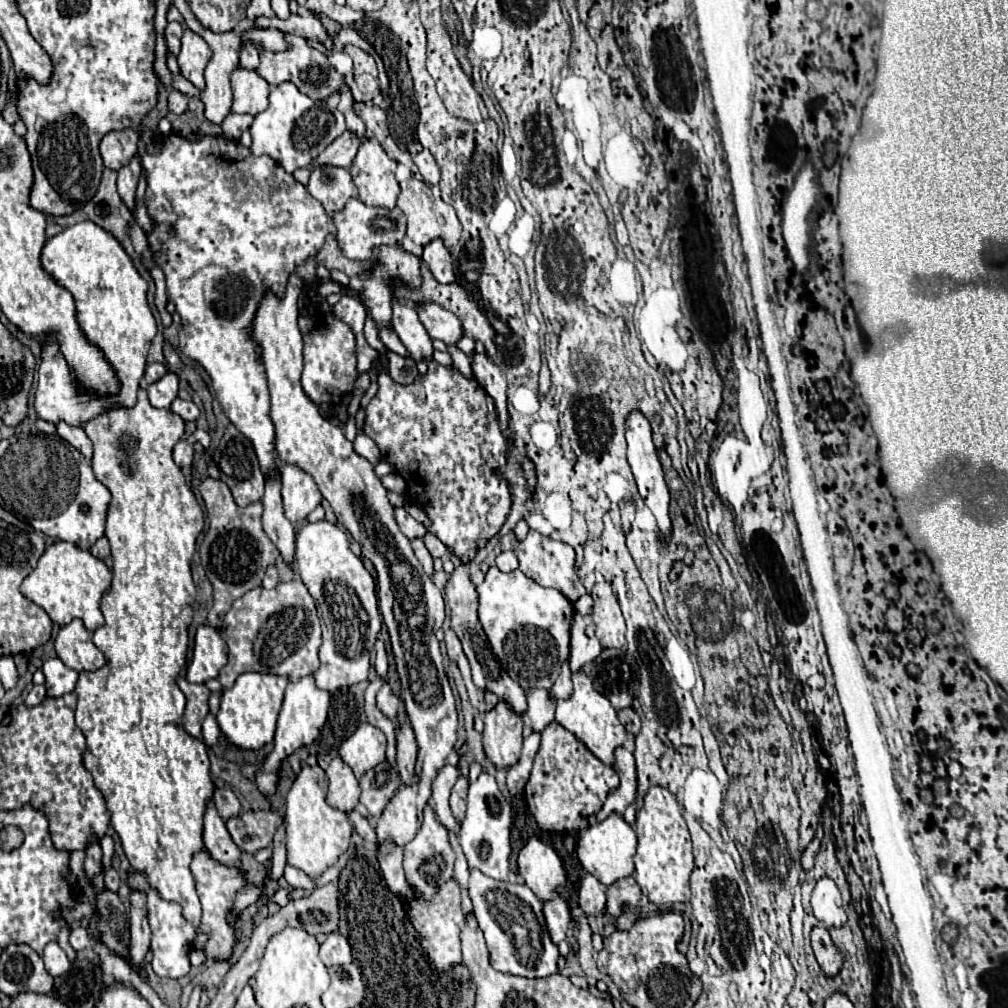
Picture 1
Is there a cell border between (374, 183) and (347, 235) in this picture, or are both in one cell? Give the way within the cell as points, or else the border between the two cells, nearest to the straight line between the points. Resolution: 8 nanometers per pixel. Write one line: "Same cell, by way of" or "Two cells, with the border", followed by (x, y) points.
Two cells, with the border (358, 197), (359, 200), (362, 201), (362, 203), (365, 203), (367, 206), (370, 207), (394, 209), (394, 207), (397, 206)

